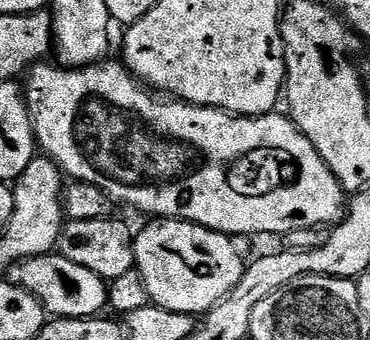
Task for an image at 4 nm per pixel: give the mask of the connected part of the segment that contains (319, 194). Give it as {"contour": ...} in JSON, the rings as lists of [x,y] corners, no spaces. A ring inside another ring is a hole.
{"contour":[[[101,60],[95,66],[65,68],[59,64],[37,64],[27,71],[26,97],[28,111],[32,113],[32,126],[36,130],[36,140],[39,149],[51,158],[69,179],[94,184],[108,194],[113,203],[121,202],[124,206],[133,206],[144,214],[152,214],[157,219],[179,218],[182,222],[192,222],[196,226],[205,226],[207,230],[217,230],[220,234],[237,236],[236,234],[277,234],[283,236],[315,226],[331,227],[340,221],[346,213],[346,191],[340,187],[340,182],[332,175],[330,168],[318,156],[314,144],[306,140],[306,136],[292,123],[291,117],[280,112],[263,114],[257,118],[242,118],[228,114],[225,110],[216,110],[212,106],[191,106],[172,96],[153,92],[141,79],[128,71],[127,66],[119,61]]]}

